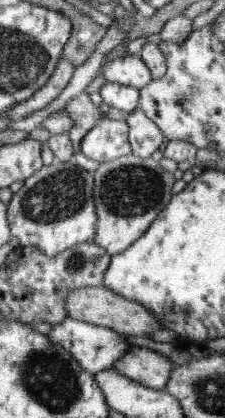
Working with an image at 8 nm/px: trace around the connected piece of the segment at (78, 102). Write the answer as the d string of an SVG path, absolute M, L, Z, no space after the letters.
M80 93L74 96L63 109L73 119L73 128L70 128L69 138L71 139L74 152L79 152L81 140L101 118L100 110L93 104L87 93Z

